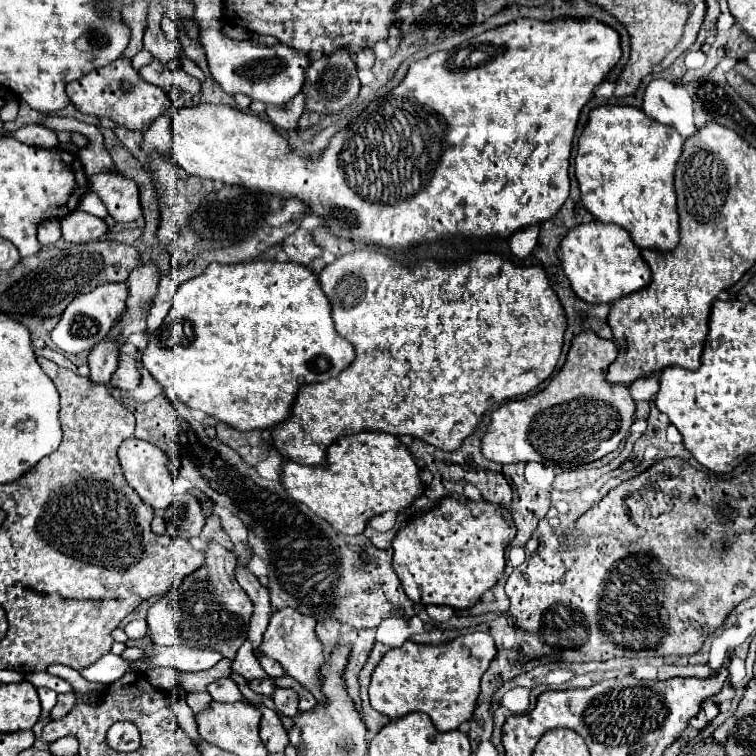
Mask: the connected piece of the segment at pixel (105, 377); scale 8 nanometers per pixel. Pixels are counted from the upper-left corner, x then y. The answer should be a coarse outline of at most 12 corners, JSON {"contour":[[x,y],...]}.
{"contour":[[107,339],[89,353],[89,379],[107,385],[119,343]]}

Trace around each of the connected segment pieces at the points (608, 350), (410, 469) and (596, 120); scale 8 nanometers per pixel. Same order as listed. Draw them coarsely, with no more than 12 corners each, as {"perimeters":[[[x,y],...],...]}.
{"perimeters":[[[581,331],[551,383],[493,411],[483,455],[571,469],[633,423],[617,345]],[[357,433],[321,467],[285,461],[293,499],[345,535],[425,491],[391,433]],[[595,107],[575,177],[585,209],[639,249],[679,243],[683,137]]]}

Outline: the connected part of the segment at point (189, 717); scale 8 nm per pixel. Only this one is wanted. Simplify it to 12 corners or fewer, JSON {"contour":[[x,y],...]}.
{"contour":[[174,689],[173,709],[181,727],[193,741],[205,739],[197,731],[195,717],[185,701],[183,689]]}

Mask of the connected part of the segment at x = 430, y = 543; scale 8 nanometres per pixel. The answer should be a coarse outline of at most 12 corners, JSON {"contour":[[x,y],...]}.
{"contour":[[445,497],[393,539],[413,603],[473,607],[505,569],[507,509]]}

